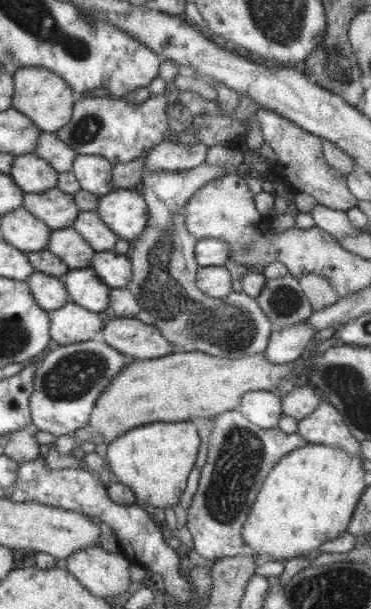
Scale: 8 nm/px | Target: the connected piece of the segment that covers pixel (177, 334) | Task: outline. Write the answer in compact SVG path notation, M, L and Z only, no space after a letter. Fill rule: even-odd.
M203 161L200 166L182 172L148 172L144 169L140 178L147 221L128 252L131 279L127 289L137 298L141 310L155 319L153 325L173 346L174 353L200 351L216 358L244 358L263 352L274 330L256 299L242 291L232 291L225 300L215 300L206 296L196 284L198 266L194 247L197 238L185 227L185 206L195 190L226 174L230 174L226 167L209 166Z

